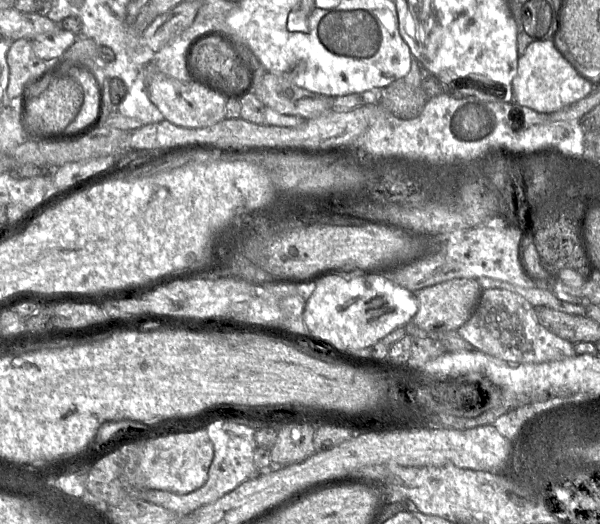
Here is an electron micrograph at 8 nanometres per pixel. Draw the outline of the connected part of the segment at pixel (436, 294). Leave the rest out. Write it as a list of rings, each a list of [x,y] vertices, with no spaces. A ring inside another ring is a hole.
[[[454,279],[414,293],[418,312],[413,323],[423,331],[458,330],[475,312],[483,289],[477,279]]]

